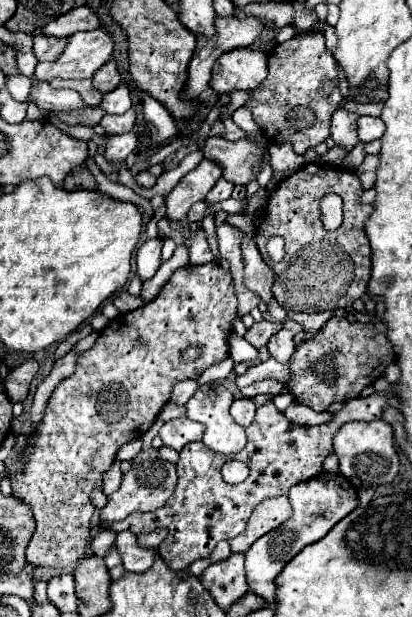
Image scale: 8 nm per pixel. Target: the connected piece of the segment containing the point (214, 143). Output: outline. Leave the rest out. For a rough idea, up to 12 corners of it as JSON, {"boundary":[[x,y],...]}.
{"boundary":[[205,141],[205,157],[235,185],[255,179],[265,159],[255,141]]}

